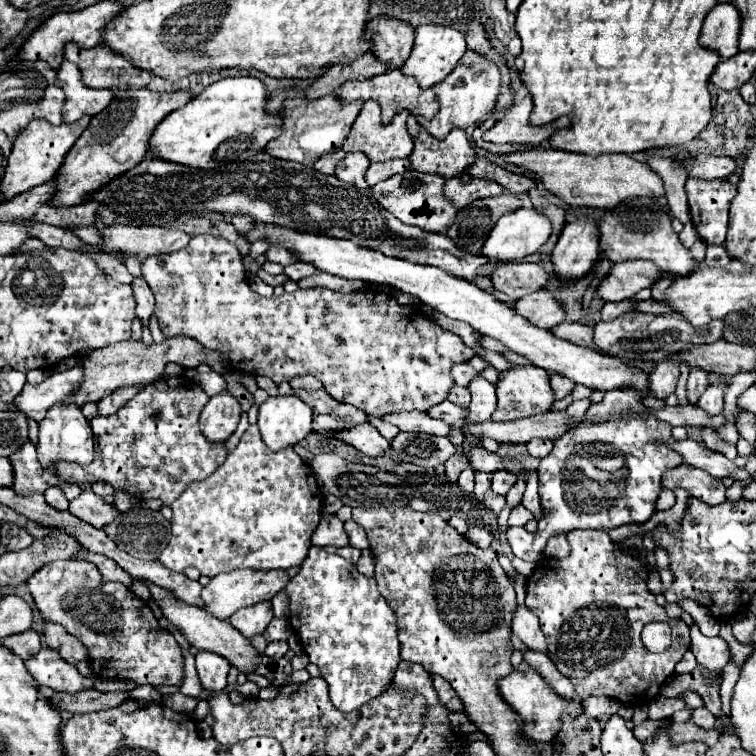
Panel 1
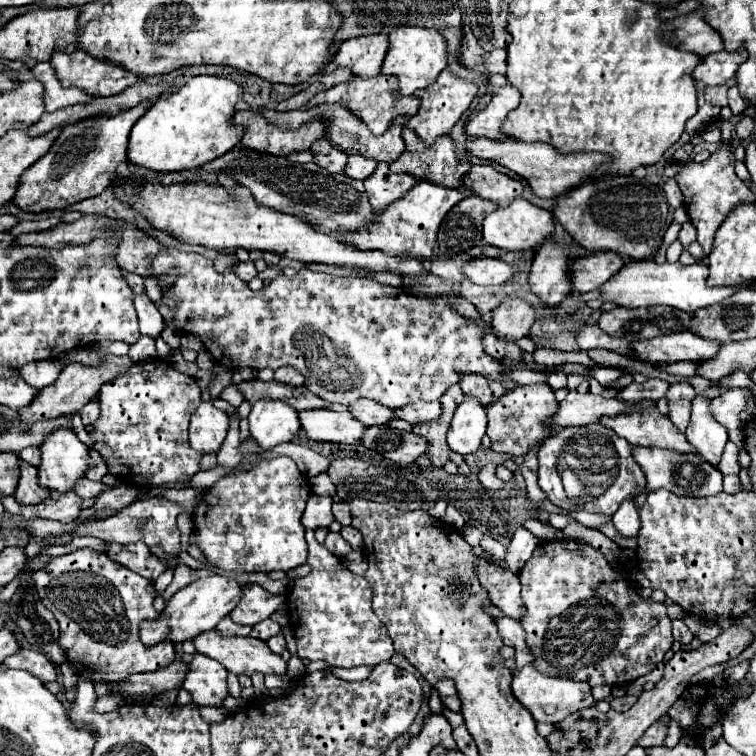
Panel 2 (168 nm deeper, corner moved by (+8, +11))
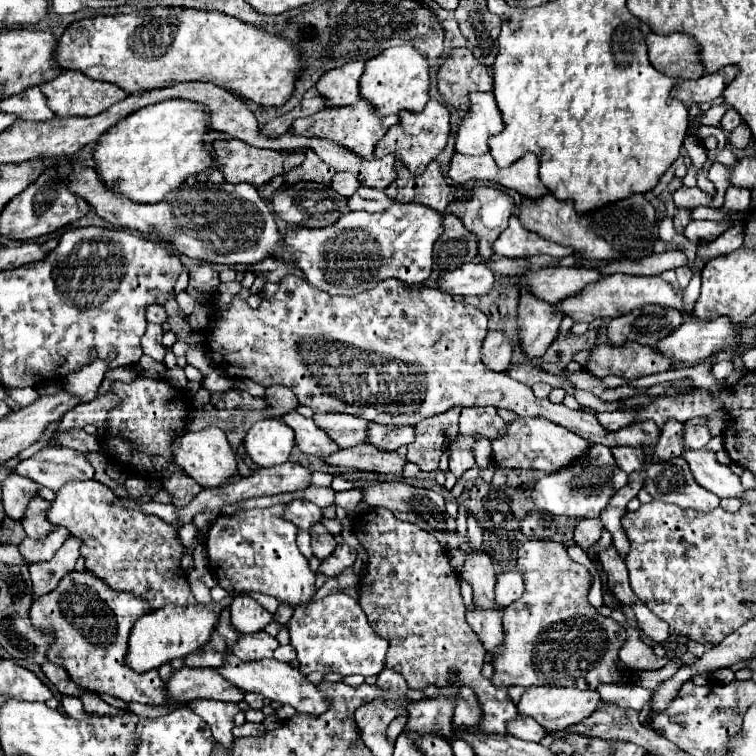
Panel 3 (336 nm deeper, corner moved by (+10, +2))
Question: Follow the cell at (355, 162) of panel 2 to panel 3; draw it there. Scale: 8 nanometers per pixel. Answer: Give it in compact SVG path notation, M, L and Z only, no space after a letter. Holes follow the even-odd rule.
M337 172L329 184L333 190L337 190L337 194L349 198L357 188L359 188L359 180L353 174L347 172Z

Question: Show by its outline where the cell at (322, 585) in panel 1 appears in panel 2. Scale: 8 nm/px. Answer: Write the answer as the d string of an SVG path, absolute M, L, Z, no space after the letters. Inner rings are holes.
M311 529L305 531L311 571L305 577L293 581L293 589L287 595L287 611L293 635L297 639L297 651L301 659L325 661L339 667L377 665L389 661L395 653L387 627L377 619L371 607L373 589L363 575L351 573L345 563L329 553Z

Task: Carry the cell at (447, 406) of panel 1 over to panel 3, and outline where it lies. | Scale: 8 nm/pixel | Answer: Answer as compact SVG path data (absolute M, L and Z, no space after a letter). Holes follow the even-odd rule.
M369 424L367 442L377 446L385 452L395 452L401 446L411 444L415 438L413 426L381 426L381 424Z

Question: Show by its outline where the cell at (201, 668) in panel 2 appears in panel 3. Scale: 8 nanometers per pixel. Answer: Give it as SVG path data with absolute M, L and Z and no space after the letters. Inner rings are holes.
M195 700L189 702L189 708L193 708L195 714L199 714L213 732L215 742L221 746L229 748L233 744L233 716L239 712L237 704L227 704L227 702L217 702L217 700Z

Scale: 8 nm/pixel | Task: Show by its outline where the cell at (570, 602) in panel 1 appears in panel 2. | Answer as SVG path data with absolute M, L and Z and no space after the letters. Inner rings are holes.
M571 539L541 543L533 551L527 565L519 571L519 579L521 597L527 609L521 625L527 633L527 645L535 655L533 665L545 675L587 681L591 687L627 685L633 683L637 677L651 673L673 645L673 621L665 613L665 603L657 603L651 597L637 595L637 589L627 583L625 569L621 565L611 565L599 549L587 543ZM651 619L659 621L657 627L649 627Z

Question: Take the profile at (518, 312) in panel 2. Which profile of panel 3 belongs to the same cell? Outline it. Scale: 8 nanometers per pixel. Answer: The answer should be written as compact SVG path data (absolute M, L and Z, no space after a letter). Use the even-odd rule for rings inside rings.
M497 330L487 332L487 338L481 348L481 362L489 370L505 372L509 368L511 354L513 354L513 346L505 332L497 332Z

